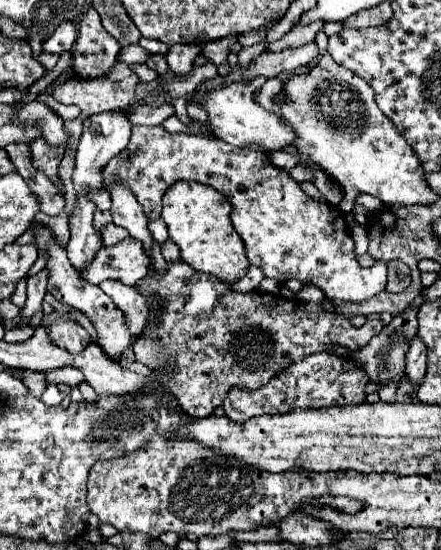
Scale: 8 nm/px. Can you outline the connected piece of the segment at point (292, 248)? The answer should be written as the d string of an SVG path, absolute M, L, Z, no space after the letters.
M134 126L132 138L126 150L118 154L118 158L112 158L104 170L106 174L106 186L114 178L122 178L134 192L136 200L144 208L144 214L148 220L160 218L162 212L162 196L164 192L178 180L194 180L206 186L216 188L226 198L230 198L234 210L232 210L232 224L240 238L246 244L246 256L252 266L258 266L266 278L274 278L280 284L296 278L302 284L318 286L328 298L340 300L340 302L362 302L372 296L376 296L386 286L386 264L376 262L372 268L362 268L356 262L354 252L354 240L348 234L348 224L344 220L344 214L336 206L326 206L310 196L306 196L300 188L300 184L290 176L290 172L276 168L268 154L242 148L226 152L226 142L218 140L212 132L204 134L170 134L162 126Z

